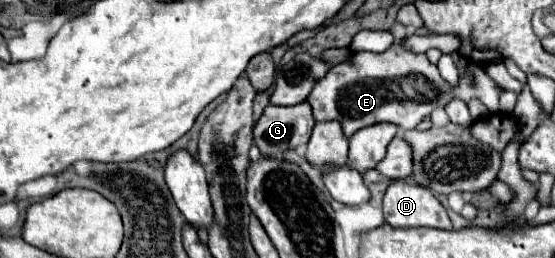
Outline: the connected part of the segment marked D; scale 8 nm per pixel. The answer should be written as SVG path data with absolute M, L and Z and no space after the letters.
M393 181L383 199L385 221L391 227L435 227L451 229L445 207L429 189L405 181Z

